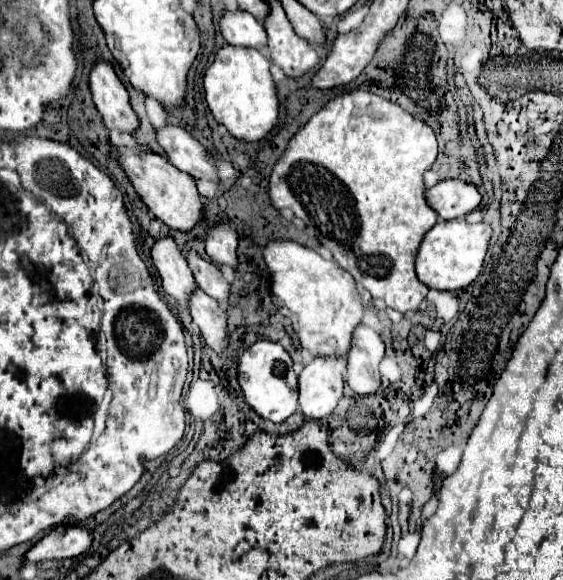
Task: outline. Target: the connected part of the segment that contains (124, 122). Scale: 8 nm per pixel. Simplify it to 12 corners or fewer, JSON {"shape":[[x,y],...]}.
{"shape":[[95,59],[89,89],[107,127],[137,129],[111,61]]}

